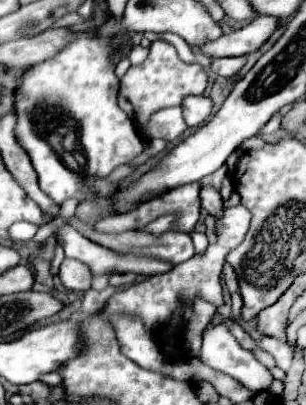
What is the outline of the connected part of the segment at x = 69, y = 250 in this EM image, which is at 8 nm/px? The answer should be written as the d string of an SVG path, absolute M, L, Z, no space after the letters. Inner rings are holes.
M61 225L55 231L57 243L63 247L65 257L77 259L85 263L91 273L91 289L105 289L109 285L111 273L151 273L151 259L131 259L131 255L115 255L115 251L107 251L105 247L99 247L97 243L91 243L87 237L83 237L79 231L75 231L71 225Z

